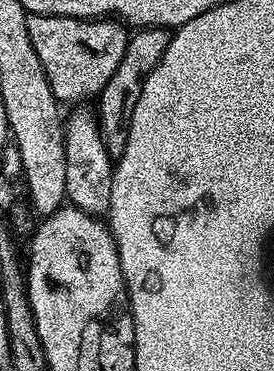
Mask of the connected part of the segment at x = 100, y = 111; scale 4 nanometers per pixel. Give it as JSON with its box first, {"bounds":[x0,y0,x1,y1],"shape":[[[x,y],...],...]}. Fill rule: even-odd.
{"bounds":[96,28,171,158],"shape":[[[140,28],[131,35],[128,46],[124,50],[124,58],[120,58],[120,66],[116,66],[116,74],[108,78],[104,90],[96,97],[96,115],[100,134],[104,138],[104,146],[111,158],[124,154],[124,146],[128,142],[128,126],[132,118],[132,110],[136,110],[136,102],[140,102],[140,90],[144,90],[144,82],[148,74],[164,58],[164,50],[168,50],[171,33],[164,28]]]}

